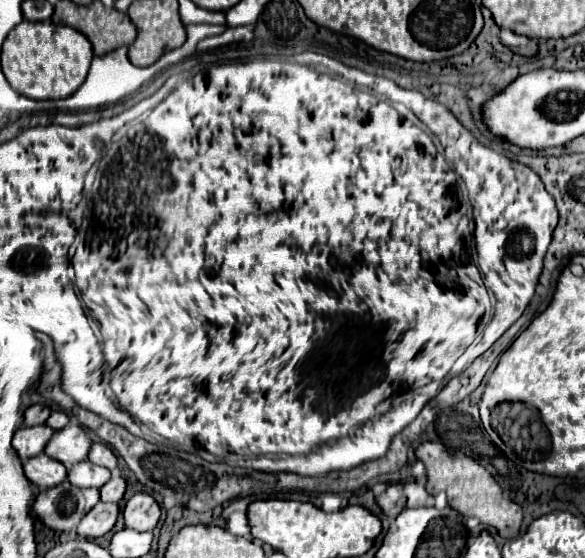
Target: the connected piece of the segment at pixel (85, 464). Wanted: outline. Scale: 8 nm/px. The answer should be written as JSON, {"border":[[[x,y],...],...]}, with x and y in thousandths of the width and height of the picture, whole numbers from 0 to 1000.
{"border":[[[150,823],[130,830],[120,841],[120,848],[116,848],[116,862],[123,869],[130,869],[130,873],[161,873],[161,876],[171,876],[185,858],[188,858],[188,844],[154,830]]]}

